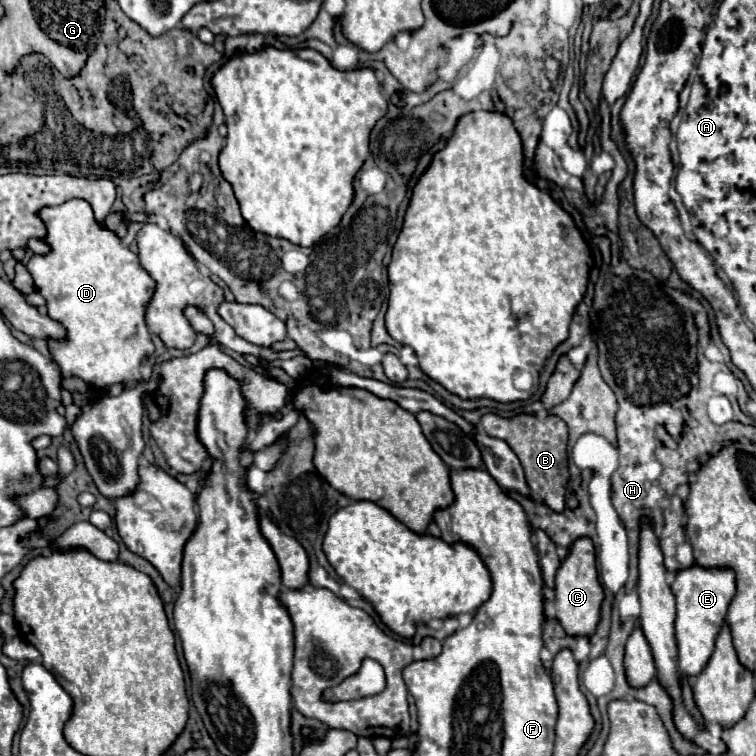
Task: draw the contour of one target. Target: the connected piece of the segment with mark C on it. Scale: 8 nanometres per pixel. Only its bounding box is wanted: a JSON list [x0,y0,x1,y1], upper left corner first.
[554,538,604,638]

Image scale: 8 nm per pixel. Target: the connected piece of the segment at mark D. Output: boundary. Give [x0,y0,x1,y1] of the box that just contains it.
[26,200,156,390]

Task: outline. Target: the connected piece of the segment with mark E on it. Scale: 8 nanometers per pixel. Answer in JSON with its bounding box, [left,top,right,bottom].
[672,564,736,678]

